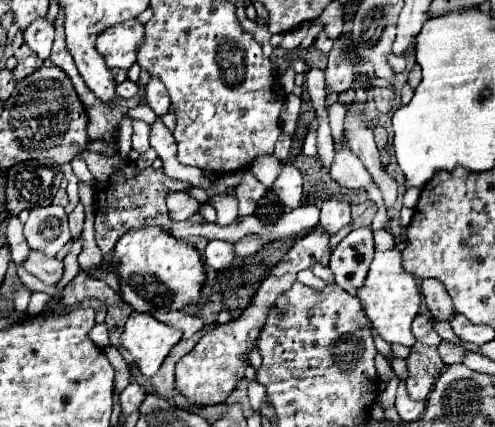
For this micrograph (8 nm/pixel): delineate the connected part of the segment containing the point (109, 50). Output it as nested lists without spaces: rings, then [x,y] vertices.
[[[128,19],[104,29],[98,35],[96,49],[104,55],[108,67],[130,69],[136,61],[136,47],[142,43],[144,25],[138,19]]]

